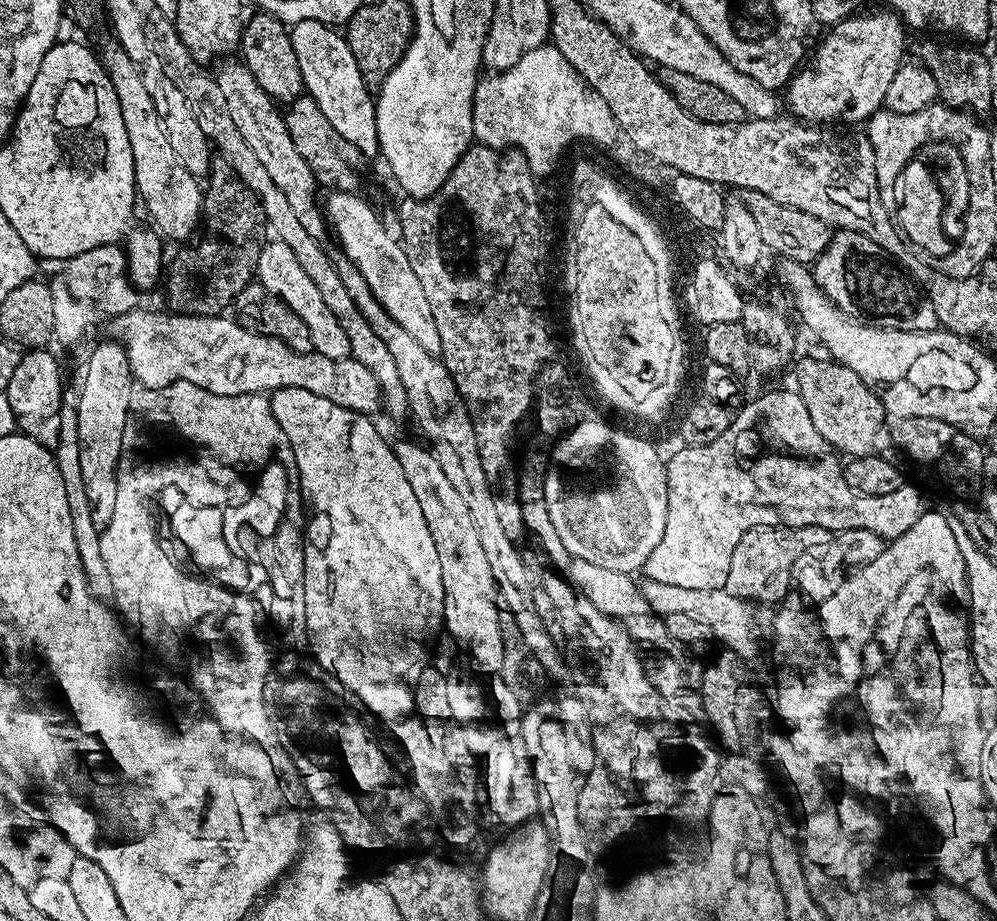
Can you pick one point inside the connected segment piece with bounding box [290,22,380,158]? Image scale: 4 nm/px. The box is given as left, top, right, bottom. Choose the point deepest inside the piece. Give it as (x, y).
(330, 72)

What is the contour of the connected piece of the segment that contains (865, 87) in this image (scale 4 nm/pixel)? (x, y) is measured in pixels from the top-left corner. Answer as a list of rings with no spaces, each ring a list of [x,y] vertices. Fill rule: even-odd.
[[[883,10],[884,12],[872,12],[869,16],[865,14],[857,14],[850,16],[846,20],[835,21],[827,29],[828,32],[824,36],[824,41],[820,44],[820,49],[811,53],[810,59],[797,71],[796,75],[788,81],[786,85],[786,93],[788,92],[788,108],[793,117],[800,122],[807,122],[809,125],[815,126],[832,126],[837,120],[840,124],[860,124],[863,125],[867,122],[874,113],[881,111],[884,108],[884,99],[886,98],[886,89],[890,87],[890,82],[894,78],[894,74],[899,70],[902,61],[906,56],[906,44],[904,48],[904,32],[906,33],[905,25],[902,23],[899,16],[891,10]]]

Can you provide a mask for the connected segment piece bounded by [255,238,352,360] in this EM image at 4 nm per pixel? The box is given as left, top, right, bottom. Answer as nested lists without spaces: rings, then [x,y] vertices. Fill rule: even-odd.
[[[272,238],[265,243],[256,263],[255,279],[266,290],[270,290],[270,294],[286,302],[286,306],[290,306],[290,310],[294,310],[298,318],[302,318],[302,322],[310,332],[315,351],[331,360],[346,360],[351,357],[352,347],[342,330],[340,320],[328,309],[326,302],[322,302],[322,294],[318,294],[318,286],[314,286],[314,278],[310,278],[310,274],[302,270],[302,262],[294,258],[294,250],[290,250],[286,242]]]

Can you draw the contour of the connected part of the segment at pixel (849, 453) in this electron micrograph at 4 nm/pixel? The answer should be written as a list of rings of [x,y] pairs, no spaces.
[[[802,356],[794,364],[795,387],[802,402],[806,402],[806,414],[810,414],[814,430],[818,430],[829,449],[840,454],[845,452],[845,457],[873,455],[881,439],[880,431],[886,422],[883,399],[868,388],[866,382],[862,382],[862,378],[858,378],[858,374],[854,374],[854,370],[848,366],[838,364],[831,358],[819,360],[816,356]]]

